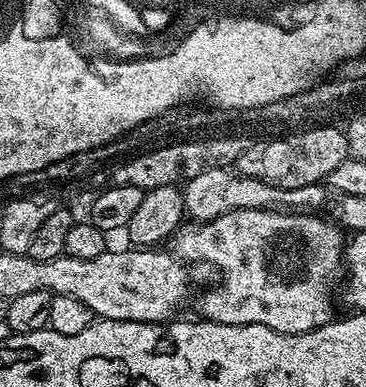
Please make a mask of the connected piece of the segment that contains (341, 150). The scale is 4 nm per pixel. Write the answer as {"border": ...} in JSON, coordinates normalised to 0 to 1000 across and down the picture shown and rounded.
{"border":[[[891,320],[828,344],[689,375],[680,393],[650,411],[642,434],[656,452],[702,460],[749,486],[817,488],[891,468],[893,455],[954,406],[945,339]]]}

